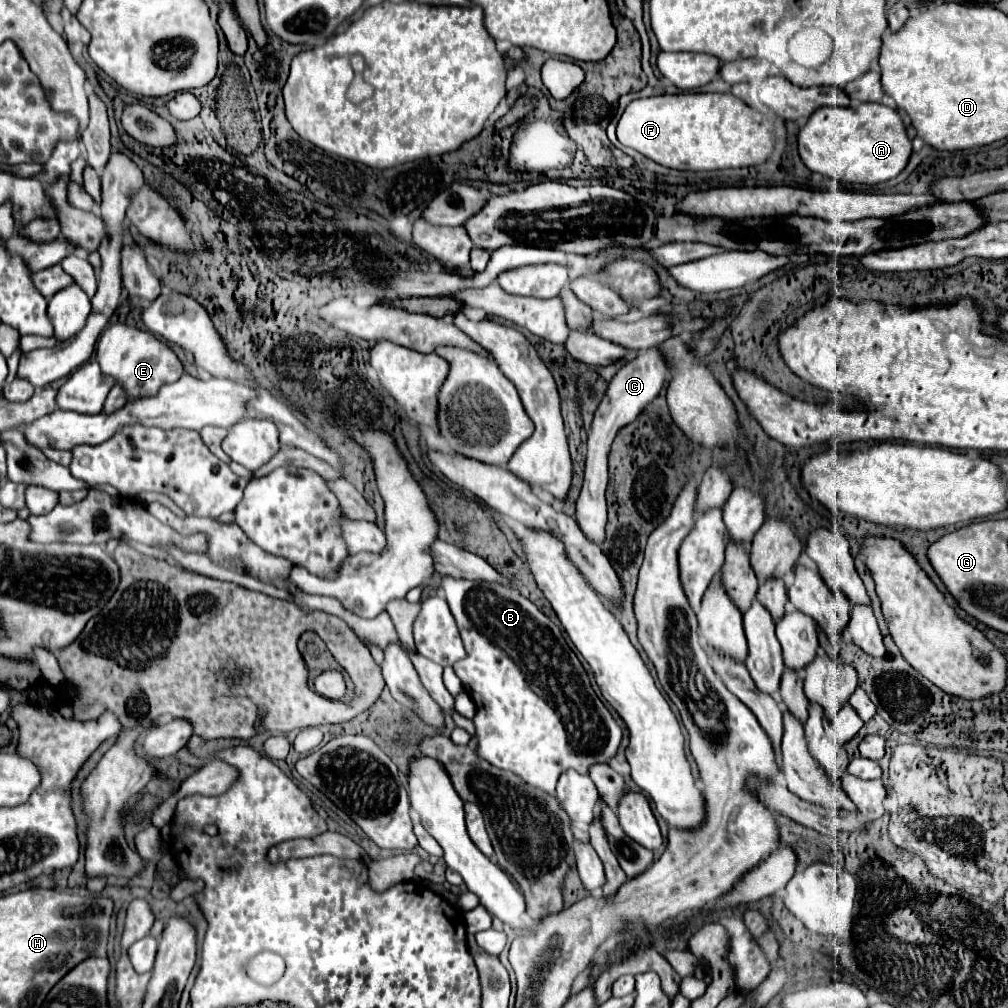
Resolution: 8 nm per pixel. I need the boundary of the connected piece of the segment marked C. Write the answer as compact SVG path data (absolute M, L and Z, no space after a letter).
M652 347L646 351L640 351L638 357L634 357L632 361L628 361L610 381L606 395L602 397L596 413L594 413L594 421L592 421L592 429L588 435L588 457L586 457L586 469L584 469L584 485L580 491L580 497L576 501L576 523L582 529L582 533L588 537L588 541L592 541L594 545L602 545L604 537L606 537L606 485L608 485L608 451L612 445L612 439L616 435L616 431L620 431L622 427L630 425L632 421L638 419L638 415L658 397L658 393L662 391L662 387L668 383L670 379L670 365L662 353L662 349Z

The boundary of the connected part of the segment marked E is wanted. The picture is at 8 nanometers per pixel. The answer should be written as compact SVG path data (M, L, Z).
M116 323L104 329L104 333L98 339L96 359L102 371L114 377L116 383L124 387L124 391L130 395L128 401L154 395L160 389L160 385L174 383L182 377L182 363L166 343L158 341L148 331L128 327L126 323Z

